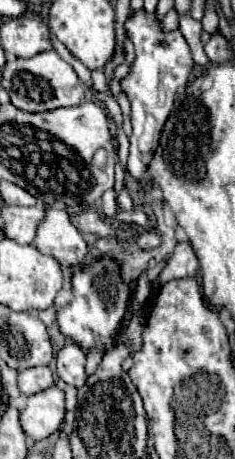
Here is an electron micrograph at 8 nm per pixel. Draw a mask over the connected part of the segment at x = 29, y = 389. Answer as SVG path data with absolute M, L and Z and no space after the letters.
M33 367L33 369L25 369L19 375L19 389L23 395L35 395L41 393L49 387L53 387L53 375L49 367Z

